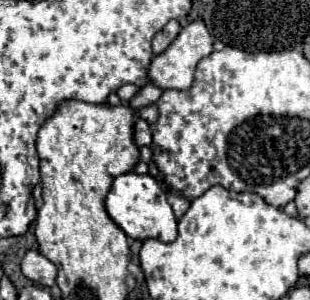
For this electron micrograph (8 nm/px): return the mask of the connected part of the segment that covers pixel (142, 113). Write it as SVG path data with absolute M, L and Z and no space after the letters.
M155 103L145 105L145 107L141 107L141 109L139 109L139 117L141 117L141 119L145 119L149 125L153 125L153 123L157 121L157 115L159 115L159 109L157 109L157 105L155 105Z

